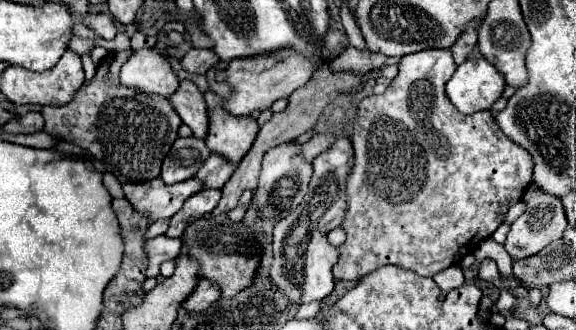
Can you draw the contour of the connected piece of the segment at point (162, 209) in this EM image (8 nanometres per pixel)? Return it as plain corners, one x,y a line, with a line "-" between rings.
161,177
145,183
127,183
123,185
125,199
135,207
135,211
147,215
151,223
159,219
169,219
175,215
183,201
203,189
203,185
195,179
187,179
183,183
165,185

